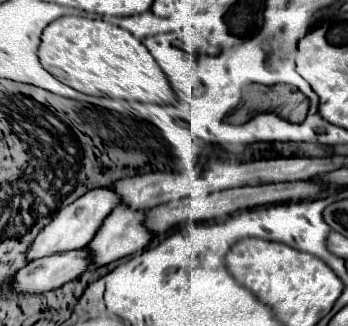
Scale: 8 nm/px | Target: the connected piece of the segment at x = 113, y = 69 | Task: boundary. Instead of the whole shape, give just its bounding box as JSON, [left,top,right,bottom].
[39,16,177,104]

